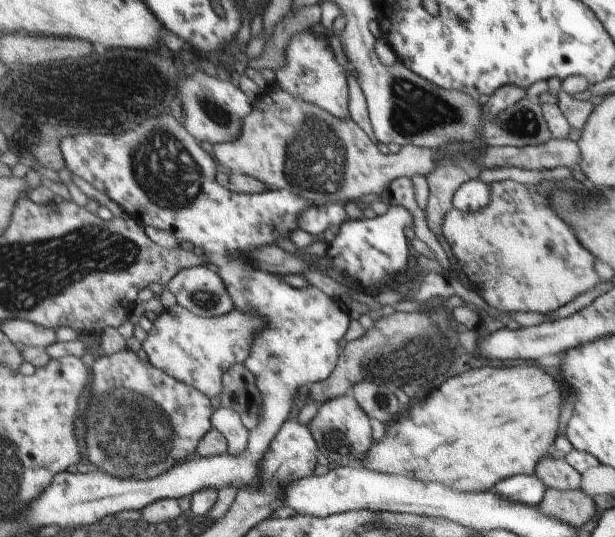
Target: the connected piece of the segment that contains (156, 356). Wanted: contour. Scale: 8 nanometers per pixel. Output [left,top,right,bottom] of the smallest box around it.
[143,303,268,398]

